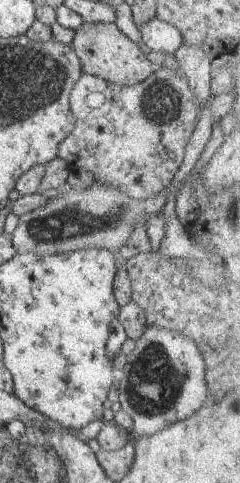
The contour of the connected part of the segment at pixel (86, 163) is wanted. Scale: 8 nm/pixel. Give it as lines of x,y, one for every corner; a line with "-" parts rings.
158,68
144,82
139,82
134,86
116,86
116,84
106,82
102,78
83,72
70,91
69,102
71,111
76,118
76,124
74,130
66,137
66,140
58,146
58,158
66,160
77,172
83,170
84,172
90,172
89,174
93,174
96,181
113,185
118,191
124,192
125,195
132,196
132,198
148,198
150,194
164,193
166,191
174,175
178,172
178,167
183,160
183,148
186,146
190,136
192,136
198,120
198,106
188,87
188,80
181,69
174,71
172,69

